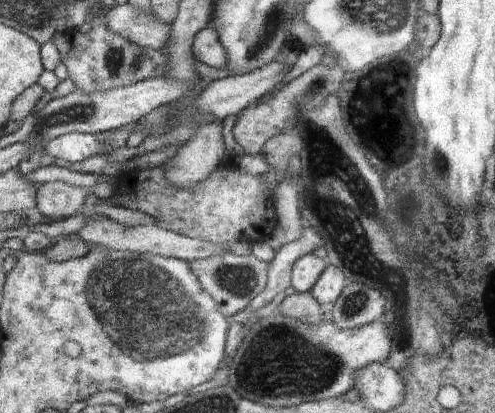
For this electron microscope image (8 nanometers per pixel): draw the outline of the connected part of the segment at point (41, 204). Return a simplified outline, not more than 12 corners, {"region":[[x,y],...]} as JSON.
{"region":[[45,182],[35,209],[51,222],[81,212],[91,191],[65,182]]}

